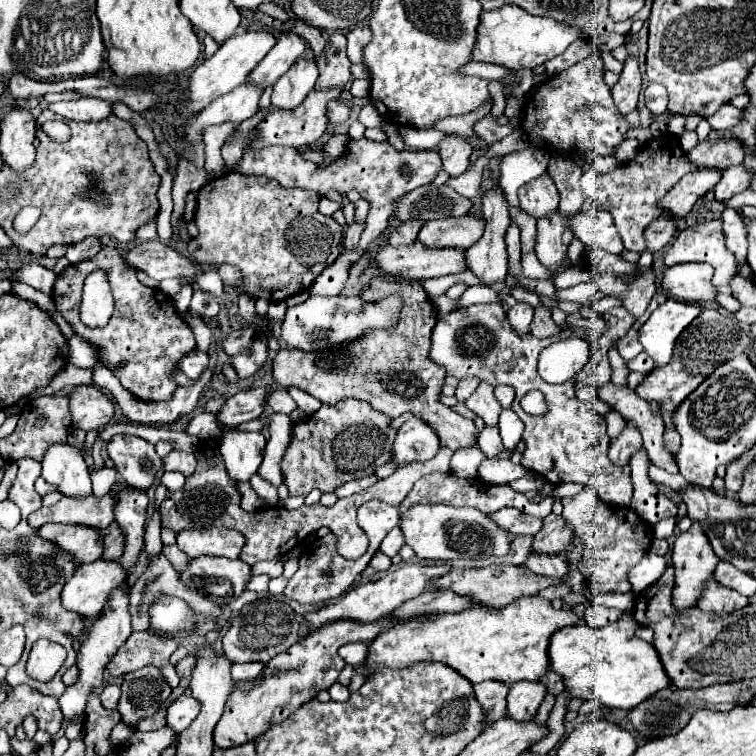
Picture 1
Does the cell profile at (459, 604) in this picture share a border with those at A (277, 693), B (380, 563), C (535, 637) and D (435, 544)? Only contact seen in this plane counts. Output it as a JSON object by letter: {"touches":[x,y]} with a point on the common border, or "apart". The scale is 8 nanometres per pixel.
{"A":{"touches":[407,617]},"B":"apart","C":{"touches":[452,613]},"D":"apart"}

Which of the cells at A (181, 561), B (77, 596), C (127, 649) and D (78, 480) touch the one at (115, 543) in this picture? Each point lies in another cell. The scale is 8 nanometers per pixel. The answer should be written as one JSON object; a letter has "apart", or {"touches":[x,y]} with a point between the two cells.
{"A":"apart","B":{"touches":[109,559]},"C":"apart","D":"apart"}

